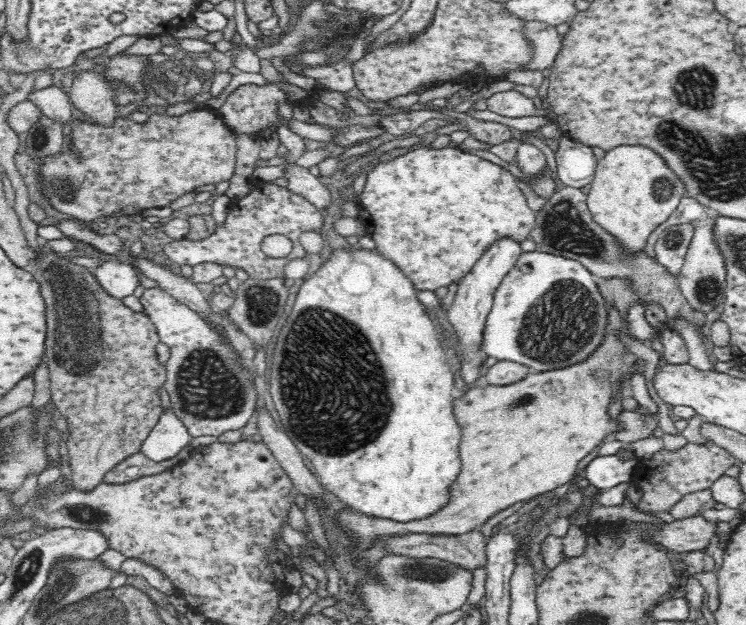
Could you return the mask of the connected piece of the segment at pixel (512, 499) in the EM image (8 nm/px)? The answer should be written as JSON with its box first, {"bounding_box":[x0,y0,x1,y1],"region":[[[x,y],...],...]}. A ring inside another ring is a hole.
{"bounding_box":[330,335,644,550],"region":[[[607,335],[603,346],[585,362],[559,370],[528,374],[519,382],[506,386],[484,386],[468,388],[453,402],[453,413],[461,430],[460,462],[462,468],[456,480],[448,486],[448,500],[442,510],[436,510],[420,520],[394,522],[388,518],[376,518],[362,514],[352,508],[338,508],[330,514],[330,526],[340,528],[346,538],[354,544],[348,548],[370,550],[382,538],[406,536],[408,534],[429,534],[430,536],[461,535],[476,528],[509,506],[560,488],[570,482],[576,474],[576,466],[584,460],[602,439],[610,439],[617,430],[615,422],[608,419],[606,407],[610,396],[618,389],[624,378],[630,380],[634,372],[644,372],[642,360],[624,350],[624,346],[613,336]]]}

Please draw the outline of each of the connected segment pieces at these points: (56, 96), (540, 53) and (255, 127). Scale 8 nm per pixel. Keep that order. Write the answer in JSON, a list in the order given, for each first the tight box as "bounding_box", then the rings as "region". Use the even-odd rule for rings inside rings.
[{"bounding_box":[27,84,72,124],"region":[[[52,84],[39,89],[36,89],[36,86],[32,87],[27,94],[27,100],[52,119],[58,119],[64,124],[67,120],[71,121],[72,108],[70,108],[68,96],[56,85]]]},{"bounding_box":[524,23,563,70],"region":[[[531,23],[526,26],[524,31],[534,47],[534,56],[532,56],[530,64],[524,66],[524,70],[543,70],[558,56],[563,37],[556,31],[556,27],[550,26],[548,23]]]},{"bounding_box":[219,84,286,136],"region":[[[275,84],[239,86],[219,110],[222,118],[234,134],[246,133],[256,136],[257,132],[270,123],[280,125],[276,104],[286,102],[284,91]]]}]

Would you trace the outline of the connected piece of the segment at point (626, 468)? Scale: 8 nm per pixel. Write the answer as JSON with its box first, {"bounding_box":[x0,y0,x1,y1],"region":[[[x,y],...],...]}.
{"bounding_box":[584,449,640,489],"region":[[[621,449],[612,456],[597,456],[585,467],[584,484],[594,484],[597,489],[611,489],[633,479],[640,458],[635,454],[626,457]]]}

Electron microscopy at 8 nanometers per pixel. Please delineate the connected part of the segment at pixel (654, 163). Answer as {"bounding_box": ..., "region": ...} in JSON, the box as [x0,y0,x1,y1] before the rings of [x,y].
{"bounding_box":[587,143,686,251],"region":[[[640,143],[615,145],[597,160],[587,205],[594,221],[616,237],[626,251],[644,249],[646,238],[660,226],[686,195],[684,181],[668,167],[658,151]]]}

